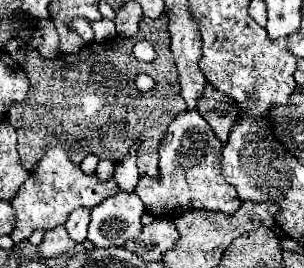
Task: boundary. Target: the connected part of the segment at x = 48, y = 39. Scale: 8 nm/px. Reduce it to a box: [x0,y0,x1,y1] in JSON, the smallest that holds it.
[36,20,58,58]

